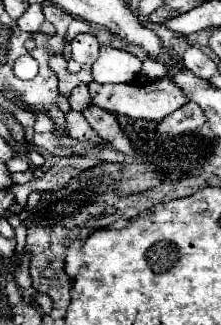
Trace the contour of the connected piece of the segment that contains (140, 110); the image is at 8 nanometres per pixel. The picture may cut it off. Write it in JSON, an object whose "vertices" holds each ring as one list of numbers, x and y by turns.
{"vertices":[[167,77,157,79,153,83,127,83,127,85,89,83,89,93,91,93,91,103,101,109,113,111,117,115,135,117,135,119,147,119,147,121,161,121,165,115,177,111,181,105,187,103,179,87,175,87]]}

